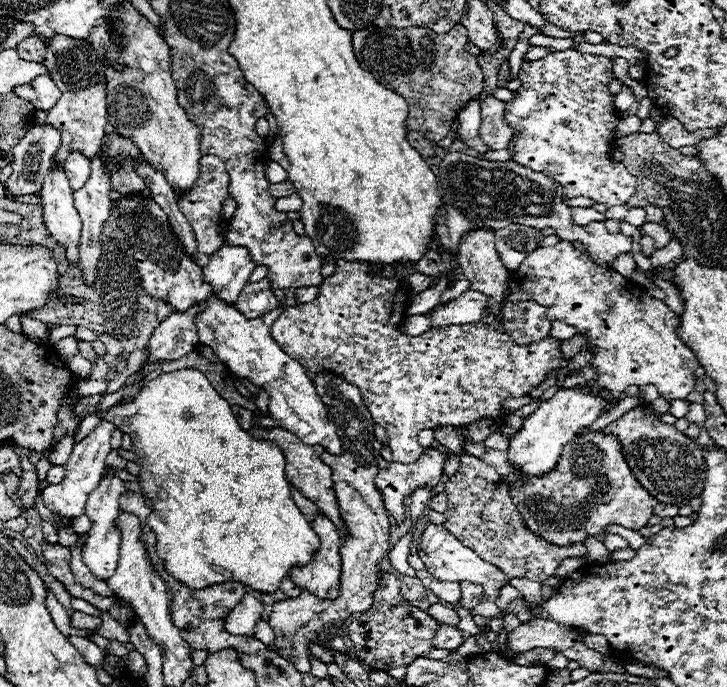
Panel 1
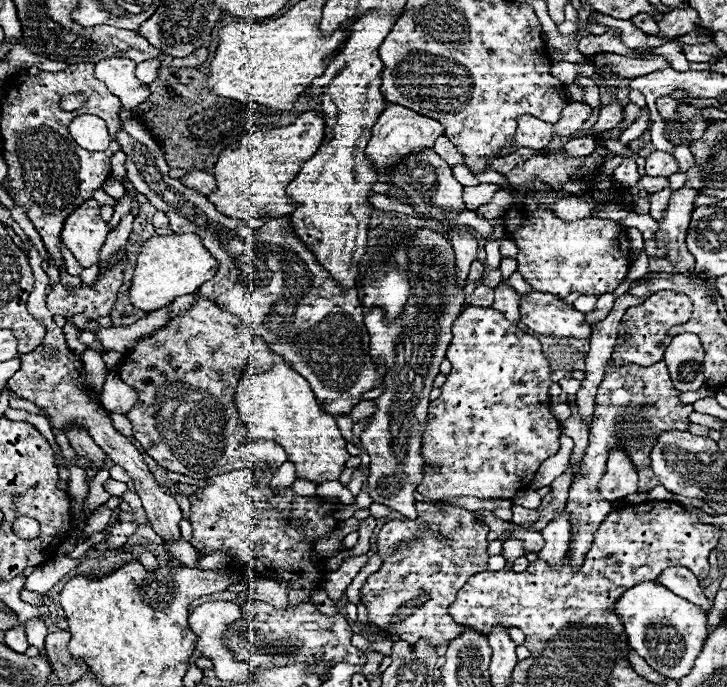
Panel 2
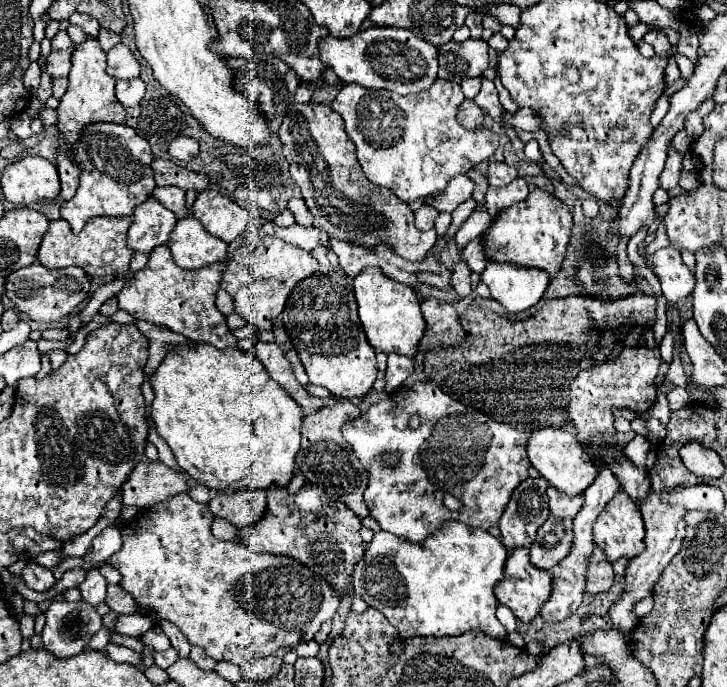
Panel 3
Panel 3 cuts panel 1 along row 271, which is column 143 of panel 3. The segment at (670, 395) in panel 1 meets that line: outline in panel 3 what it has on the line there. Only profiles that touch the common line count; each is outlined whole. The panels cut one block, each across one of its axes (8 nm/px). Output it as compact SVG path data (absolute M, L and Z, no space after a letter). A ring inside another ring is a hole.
M176 494L162 504L142 512L136 520L120 524L124 544L108 564L122 574L122 586L130 592L140 612L154 620L168 620L176 624L190 644L206 650L214 660L228 660L244 664L262 656L272 656L280 648L296 648L298 642L312 640L320 626L330 620L340 606L340 592L332 588L322 576L316 576L308 566L288 556L256 554L240 542L218 540L212 530L212 512L208 504L192 500L188 494Z

